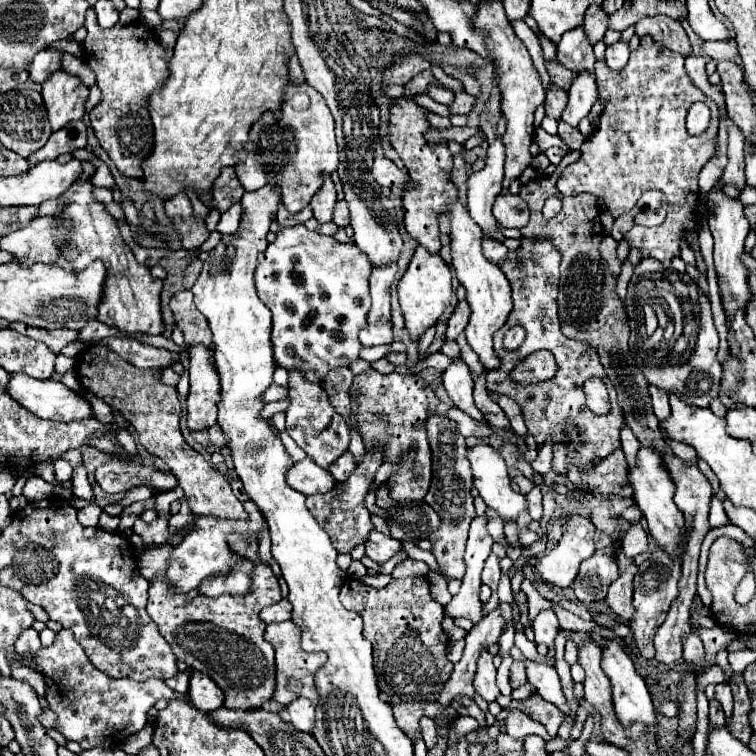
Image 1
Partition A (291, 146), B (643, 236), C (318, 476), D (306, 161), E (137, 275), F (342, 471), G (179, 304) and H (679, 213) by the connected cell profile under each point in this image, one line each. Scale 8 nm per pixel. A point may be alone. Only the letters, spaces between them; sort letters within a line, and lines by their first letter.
A D
B H
C
E
F
G

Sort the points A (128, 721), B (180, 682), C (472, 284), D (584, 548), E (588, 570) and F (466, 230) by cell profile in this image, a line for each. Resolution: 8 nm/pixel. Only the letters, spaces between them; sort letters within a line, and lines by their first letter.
A
B
C F
D
E

